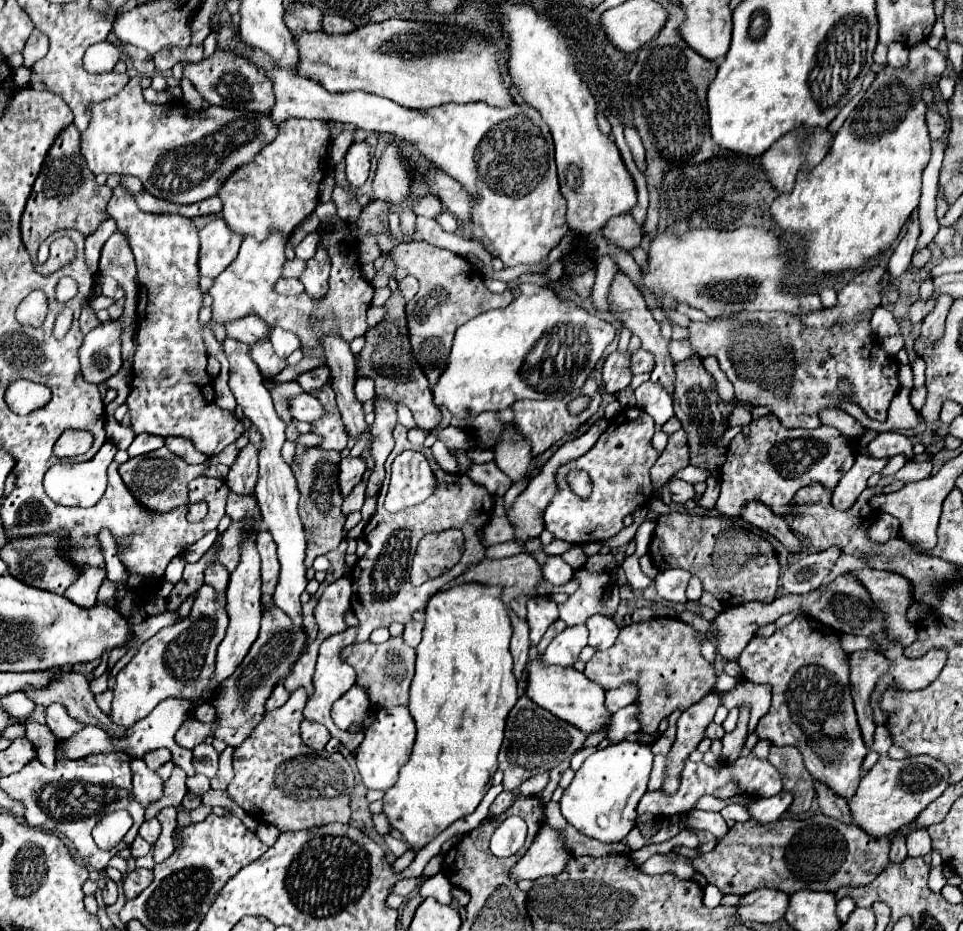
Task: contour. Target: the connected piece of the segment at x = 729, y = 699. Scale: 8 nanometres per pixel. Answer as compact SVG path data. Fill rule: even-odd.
M739 681L733 691L721 693L727 709L745 705L749 709L749 731L755 731L757 721L771 707L771 685L757 685L751 681Z

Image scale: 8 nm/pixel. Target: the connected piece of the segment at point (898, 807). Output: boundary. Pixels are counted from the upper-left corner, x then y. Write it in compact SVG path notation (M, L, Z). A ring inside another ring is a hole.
M879 757L873 769L861 779L857 793L849 801L851 817L853 823L861 827L869 837L881 839L913 823L917 815L931 801L935 801L945 789L947 789L947 765L935 761L933 757L915 757L915 759L909 757L903 761ZM865 781L875 781L875 783L865 783Z

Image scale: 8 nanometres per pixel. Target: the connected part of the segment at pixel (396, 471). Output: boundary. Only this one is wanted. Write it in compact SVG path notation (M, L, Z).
M403 451L393 461L385 509L395 513L425 501L433 493L435 475L419 451Z

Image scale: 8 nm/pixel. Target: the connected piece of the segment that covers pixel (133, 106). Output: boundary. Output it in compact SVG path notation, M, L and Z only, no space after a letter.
M133 77L131 83L123 87L117 95L91 105L89 127L81 133L81 153L95 175L97 173L133 175L143 183L147 193L171 203L191 205L217 195L221 185L239 167L249 165L255 159L255 155L275 139L277 131L279 127L273 125L273 121L269 121L269 115L257 115L257 113L221 109L221 107L217 109L209 107L207 111L185 113L185 105L181 103L175 105L145 103L137 77Z

